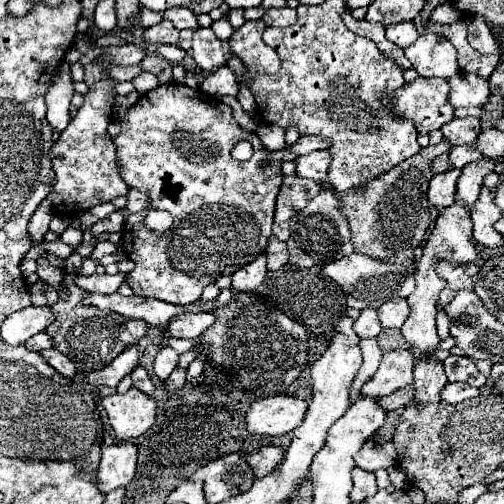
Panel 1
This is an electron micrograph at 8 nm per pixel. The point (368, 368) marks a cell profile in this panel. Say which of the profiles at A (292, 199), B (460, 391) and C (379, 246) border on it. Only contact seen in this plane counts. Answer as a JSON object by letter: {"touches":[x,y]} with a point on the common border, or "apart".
{"A":"apart","B":"apart","C":"apart"}

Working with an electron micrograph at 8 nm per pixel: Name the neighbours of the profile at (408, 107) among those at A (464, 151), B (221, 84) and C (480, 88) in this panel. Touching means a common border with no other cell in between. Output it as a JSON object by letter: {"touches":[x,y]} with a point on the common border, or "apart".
{"A":"apart","B":"apart","C":{"touches":[448,95]}}

